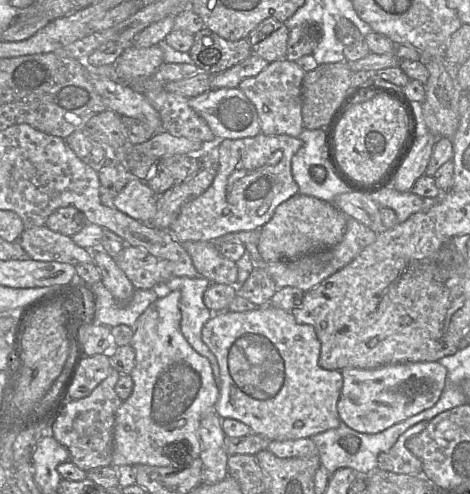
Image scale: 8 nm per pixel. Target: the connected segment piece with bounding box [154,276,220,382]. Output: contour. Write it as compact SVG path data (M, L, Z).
M176 276L154 288L160 290L160 295L174 290L180 291L181 332L192 348L209 360L213 375L219 382L220 369L217 358L202 340L203 326L214 314L203 300L204 292L210 284L211 282L202 276L196 278Z

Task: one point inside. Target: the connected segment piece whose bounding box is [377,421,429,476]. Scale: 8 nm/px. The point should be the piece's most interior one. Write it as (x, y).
(398, 459)

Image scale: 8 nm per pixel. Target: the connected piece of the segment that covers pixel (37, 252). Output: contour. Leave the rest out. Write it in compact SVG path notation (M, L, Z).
M46 225L24 229L19 243L33 260L77 265L94 262L91 250L78 246L72 237L54 232Z

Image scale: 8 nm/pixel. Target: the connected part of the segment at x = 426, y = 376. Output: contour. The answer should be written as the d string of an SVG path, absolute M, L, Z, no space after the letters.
M438 361L409 362L381 366L375 369L346 368L341 370L343 386L337 403L341 423L360 433L375 434L431 408L447 385L447 369Z

